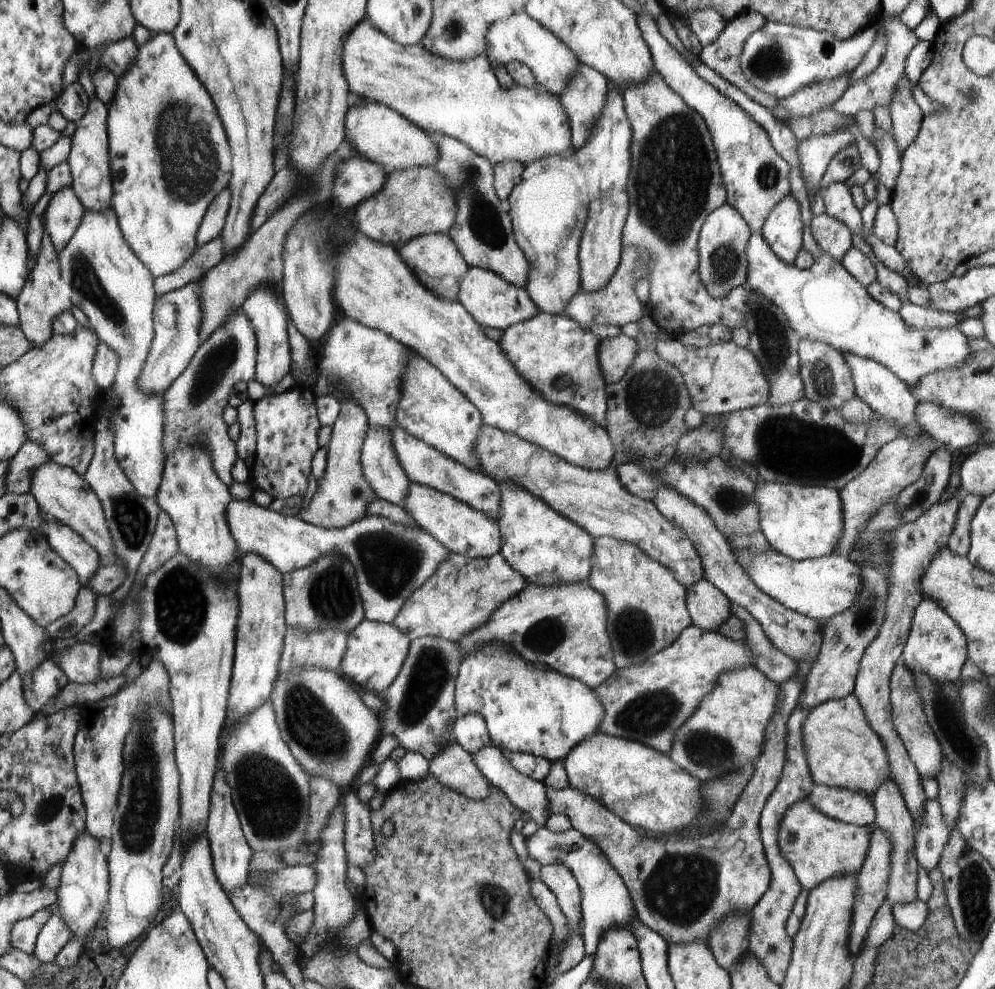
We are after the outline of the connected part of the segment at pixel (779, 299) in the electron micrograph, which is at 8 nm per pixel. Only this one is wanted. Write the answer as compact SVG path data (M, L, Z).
M760 232L750 235L745 246L747 256L747 286L766 300L772 301L788 319L790 328L799 334L800 339L812 339L826 343L842 353L850 353L868 360L874 360L895 374L909 388L917 385L924 375L934 371L943 371L961 367L972 354L967 343L967 336L956 327L947 329L909 329L897 312L875 301L867 290L828 253L821 250L821 255L807 269L782 262L766 244Z

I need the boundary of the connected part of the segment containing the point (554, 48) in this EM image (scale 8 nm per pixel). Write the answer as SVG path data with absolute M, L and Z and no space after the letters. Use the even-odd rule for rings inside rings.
M526 12L494 23L487 31L485 41L485 54L488 58L496 59L502 65L514 61L525 64L532 71L538 84L558 98L565 91L565 82L569 80L570 73L579 64L574 53L561 40L540 26L540 23L530 18Z

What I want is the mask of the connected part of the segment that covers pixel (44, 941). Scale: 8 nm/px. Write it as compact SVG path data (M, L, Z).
M53 914L37 936L35 957L40 963L54 962L72 937L71 928L63 922L59 914Z

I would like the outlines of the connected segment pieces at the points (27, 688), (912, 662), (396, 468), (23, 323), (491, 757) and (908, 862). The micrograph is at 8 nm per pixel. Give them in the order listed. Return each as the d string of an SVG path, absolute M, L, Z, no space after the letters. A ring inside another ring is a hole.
M50 658L44 659L34 671L23 676L22 694L24 700L36 714L47 706L68 683L63 670Z
M924 599L916 607L901 656L912 673L924 673L935 681L958 684L967 658L967 640L957 624L932 599Z
M369 427L361 448L361 467L377 497L403 508L410 480L397 459L391 429Z
M44 231L36 264L25 278L24 286L17 296L19 326L32 342L33 346L45 343L53 332L52 323L61 312L68 311L72 306L72 294L66 290L62 273L60 272L60 255L57 255L51 236Z
M486 745L473 756L475 765L479 771L490 781L491 785L498 787L510 799L510 802L520 809L522 813L528 813L531 819L540 826L545 828L547 818L550 816L548 810L547 790L543 782L534 780L525 774L520 774L513 764L503 755L503 752L494 745Z
M886 779L879 784L873 798L876 820L873 826L880 827L889 834L892 841L891 873L889 876L886 899L891 906L898 903L911 903L917 899L916 883L918 864L915 855L915 828L913 827L913 816L906 806L902 793L893 779Z

